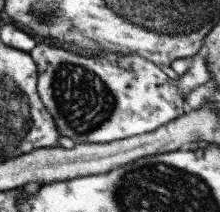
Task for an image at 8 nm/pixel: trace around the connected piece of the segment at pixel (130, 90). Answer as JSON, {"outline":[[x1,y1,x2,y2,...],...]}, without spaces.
{"outline":[[40,40,29,52,37,65,37,93,52,115,60,135,78,143,112,143,113,140,152,132,163,124,182,116,184,99,178,92,178,84,150,60,138,54,118,54,102,50,96,56,80,56,57,45]]}

